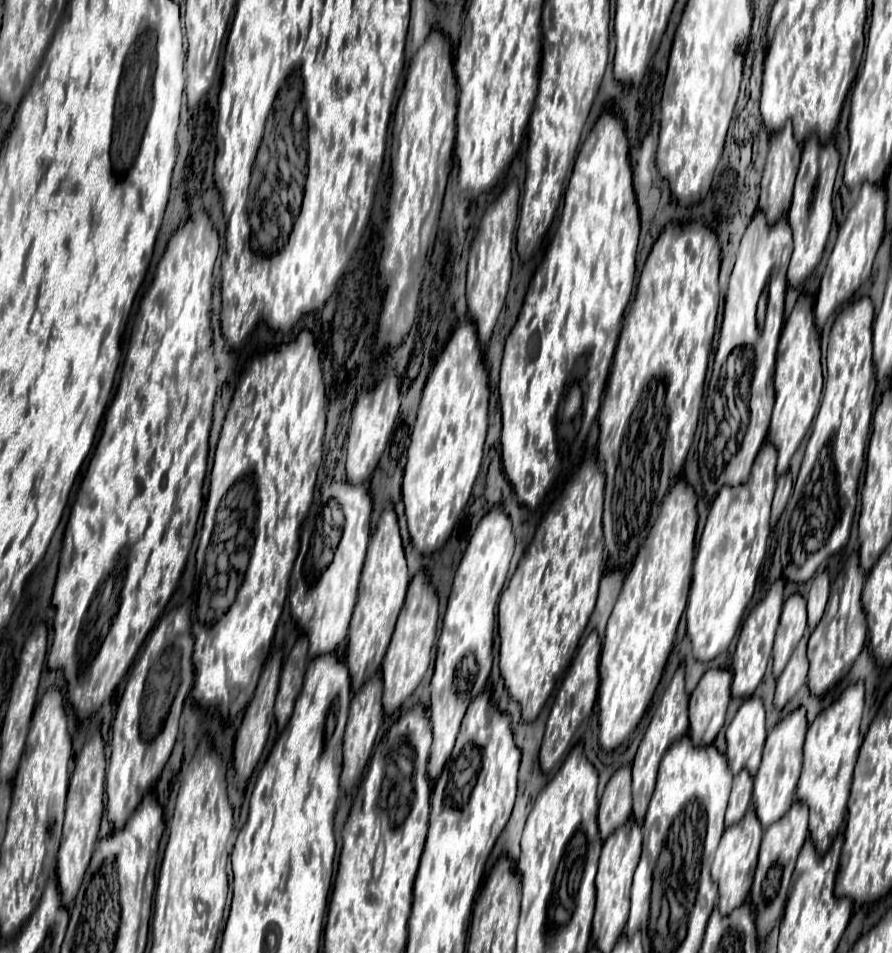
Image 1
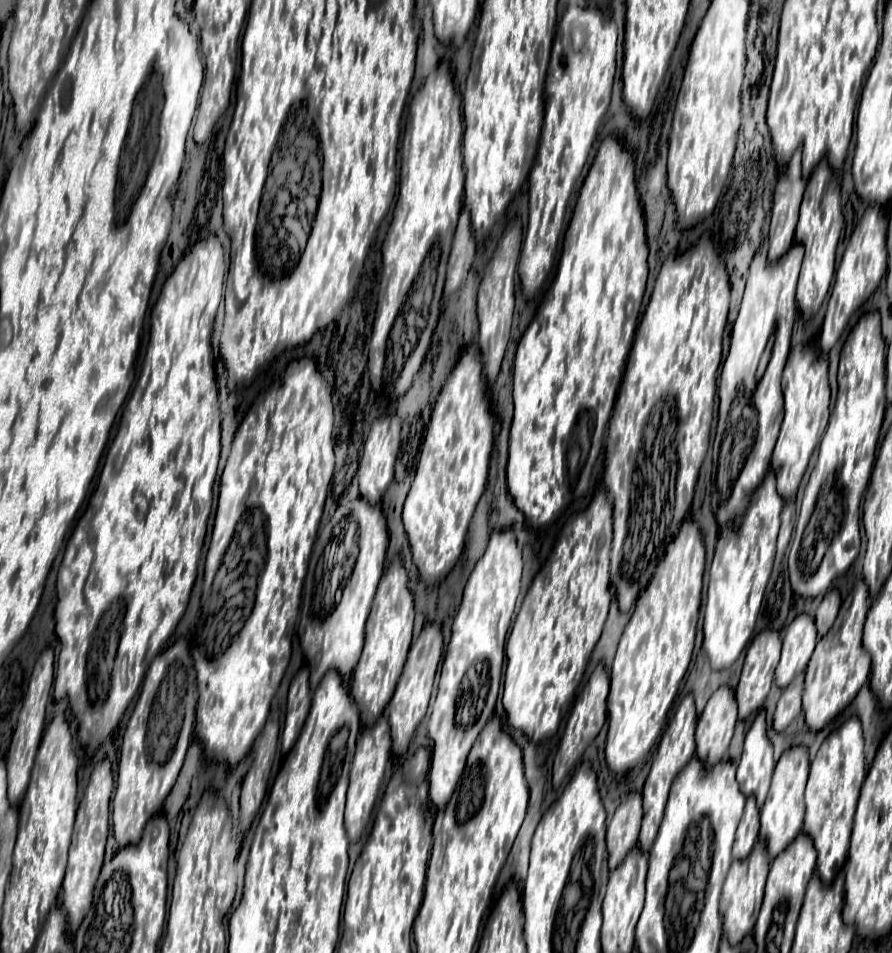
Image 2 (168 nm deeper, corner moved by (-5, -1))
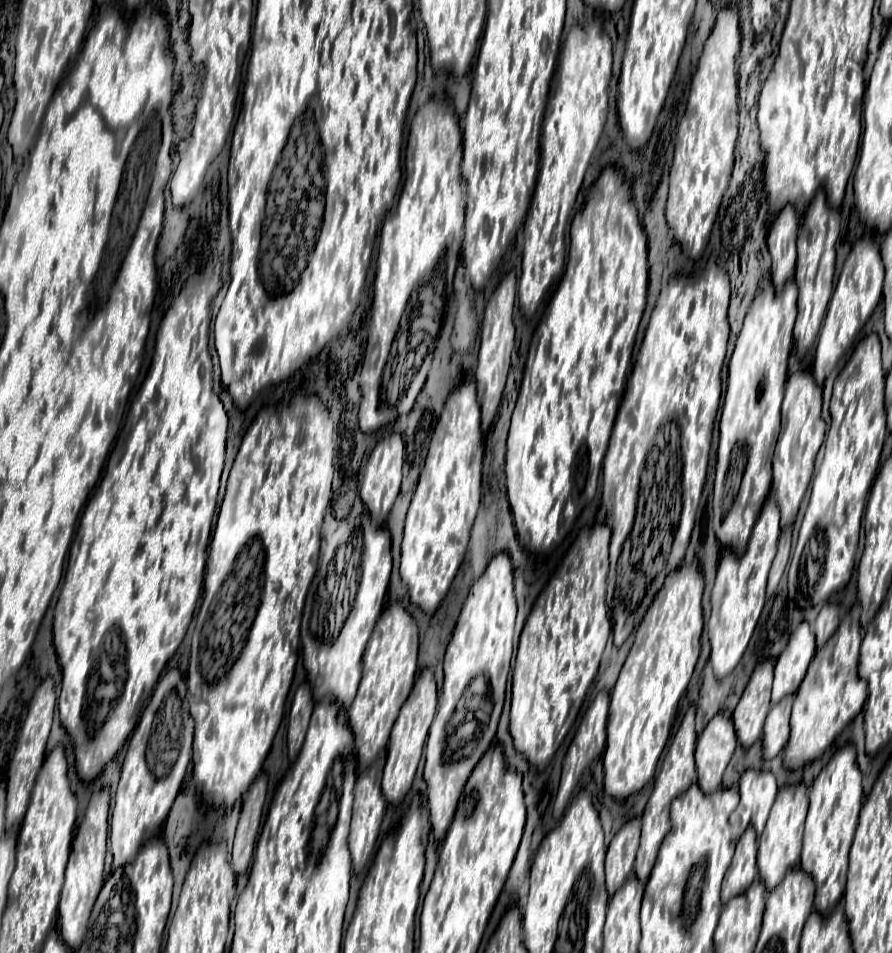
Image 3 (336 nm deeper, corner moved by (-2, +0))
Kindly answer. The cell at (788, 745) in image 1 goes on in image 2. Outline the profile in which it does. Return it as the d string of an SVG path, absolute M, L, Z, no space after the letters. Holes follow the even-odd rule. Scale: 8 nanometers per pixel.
M795 746L787 750L781 760L775 766L773 782L769 796L765 800L765 806L761 808L761 840L765 840L767 854L771 860L775 860L801 832L803 828L803 816L805 816L805 784L809 778L809 756L805 746Z

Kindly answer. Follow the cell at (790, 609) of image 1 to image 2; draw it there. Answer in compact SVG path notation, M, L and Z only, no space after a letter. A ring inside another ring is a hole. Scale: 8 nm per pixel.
M799 614L783 632L783 652L775 670L775 684L787 688L791 680L805 672L817 644L815 622L809 614Z

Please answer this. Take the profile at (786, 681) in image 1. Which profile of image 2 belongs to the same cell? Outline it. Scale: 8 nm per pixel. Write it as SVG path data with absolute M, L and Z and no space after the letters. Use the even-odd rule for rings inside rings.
M799 674L781 694L775 716L773 716L773 728L775 732L785 732L785 728L793 722L793 718L801 712L801 694L803 694L803 674Z

